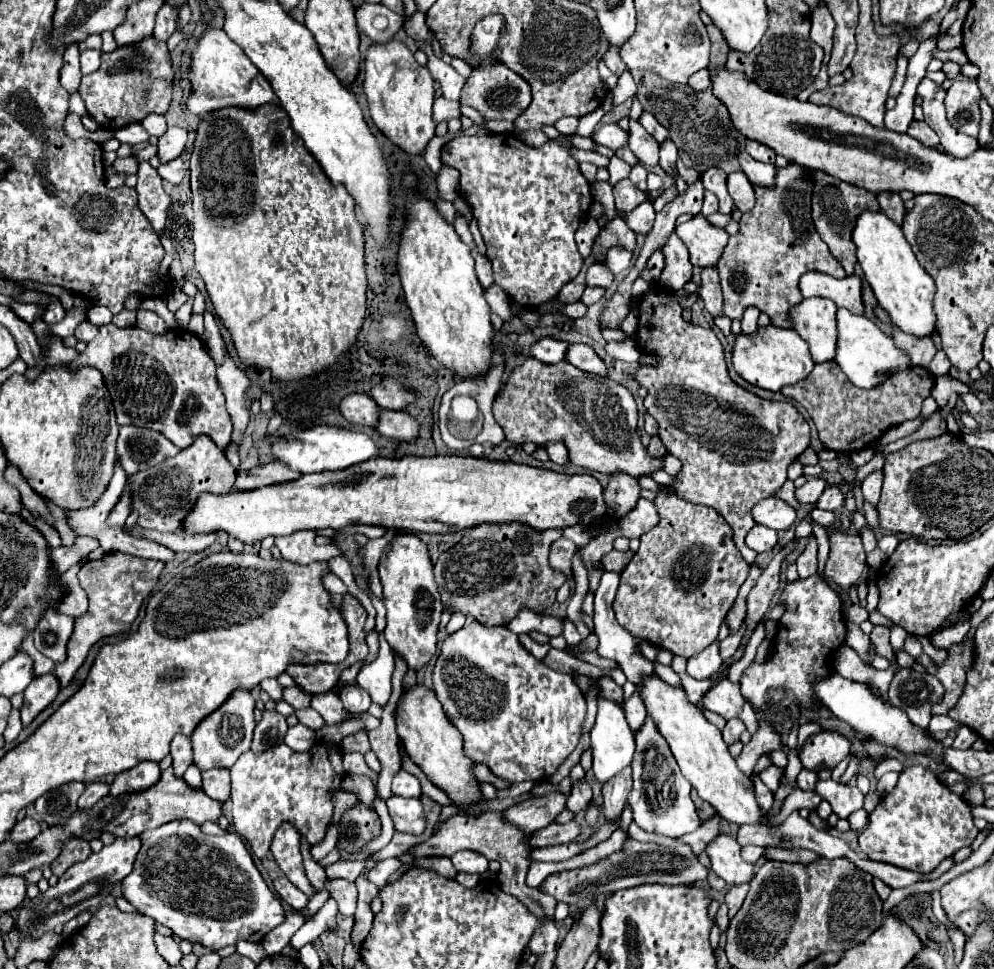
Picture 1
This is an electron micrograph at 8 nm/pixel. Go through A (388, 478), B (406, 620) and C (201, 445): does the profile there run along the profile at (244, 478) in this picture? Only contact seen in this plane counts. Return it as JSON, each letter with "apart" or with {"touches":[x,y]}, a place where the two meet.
{"A":{"touches":[268,485]},"B":"apart","C":{"touches":[234,482]}}

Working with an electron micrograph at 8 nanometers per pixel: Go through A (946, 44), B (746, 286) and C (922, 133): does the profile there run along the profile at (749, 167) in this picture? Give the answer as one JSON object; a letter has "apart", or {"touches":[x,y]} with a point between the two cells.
{"A":"apart","B":{"touches":[771,183]},"C":"apart"}

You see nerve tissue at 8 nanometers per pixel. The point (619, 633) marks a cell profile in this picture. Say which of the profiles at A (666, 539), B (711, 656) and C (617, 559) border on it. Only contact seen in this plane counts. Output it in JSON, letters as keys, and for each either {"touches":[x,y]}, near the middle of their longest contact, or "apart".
{"A":{"touches":[615,615]},"B":"apart","C":{"touches":[611,571]}}

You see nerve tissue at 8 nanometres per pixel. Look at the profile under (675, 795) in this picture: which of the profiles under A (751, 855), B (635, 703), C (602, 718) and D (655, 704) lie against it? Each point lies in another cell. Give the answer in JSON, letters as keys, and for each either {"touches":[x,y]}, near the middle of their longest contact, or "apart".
{"A":"apart","B":{"touches":[643,724]},"C":{"touches":[634,749]},"D":{"touches":[670,750]}}

